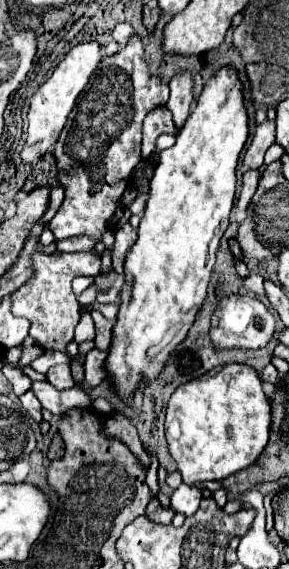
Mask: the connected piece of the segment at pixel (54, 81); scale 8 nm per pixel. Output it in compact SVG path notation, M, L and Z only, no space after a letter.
M95 41L89 43L79 43L75 45L63 61L59 61L59 65L55 67L55 71L51 73L51 77L37 89L37 93L31 99L31 107L27 113L29 119L29 129L27 129L27 141L25 147L21 151L21 159L23 163L37 163L59 139L61 129L65 127L65 121L71 113L71 109L75 107L75 101L79 97L79 93L85 89L91 73L95 71L95 67L101 61L101 47Z

